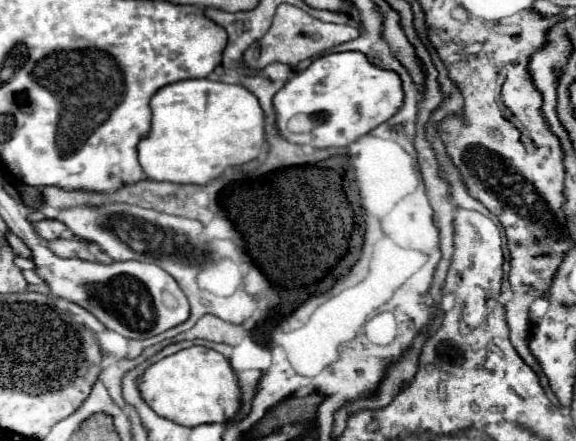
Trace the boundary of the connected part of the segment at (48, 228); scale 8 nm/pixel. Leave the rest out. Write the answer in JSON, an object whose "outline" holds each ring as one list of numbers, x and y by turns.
{"outline":[[41,220,41,222,33,222,33,226,35,226,35,232,47,242,57,240,67,234,67,226,59,220]]}

